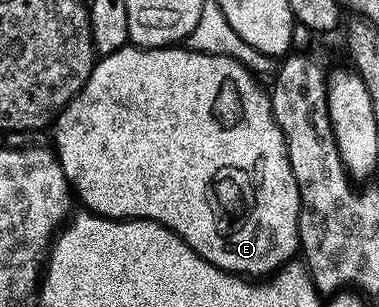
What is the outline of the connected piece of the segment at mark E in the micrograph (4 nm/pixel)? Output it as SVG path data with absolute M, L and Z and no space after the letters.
M129 45L118 53L97 58L86 85L82 85L79 93L64 106L54 124L56 160L62 165L62 173L68 178L68 186L72 188L75 198L79 202L81 199L84 202L81 204L93 215L103 215L106 219L149 219L161 223L182 241L186 241L194 253L210 261L210 265L228 271L231 275L247 277L253 281L275 275L285 263L293 262L300 246L300 194L298 181L294 181L294 169L290 169L290 157L286 153L282 129L278 129L274 121L272 96L265 84L263 87L259 81L261 80L247 66L228 55L191 51L184 45L147 49Z

